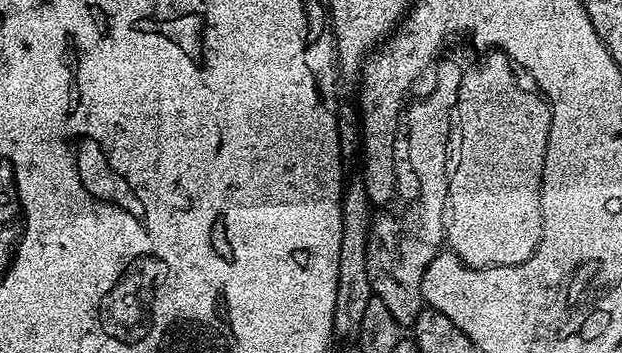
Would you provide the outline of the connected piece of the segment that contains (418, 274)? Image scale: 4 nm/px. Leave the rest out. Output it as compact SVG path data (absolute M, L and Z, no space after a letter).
M443 67L437 94L427 103L420 103L411 114L411 159L415 159L415 171L423 175L423 231L407 231L407 227L400 229L399 223L377 217L372 218L371 226L367 228L367 276L372 296L385 301L389 313L393 313L393 321L397 321L403 329L415 324L425 306L421 281L425 277L431 252L435 251L439 231L435 210L442 199L444 140L453 131L448 107L453 107L451 103L455 99L456 83L459 83L459 72L455 67Z

